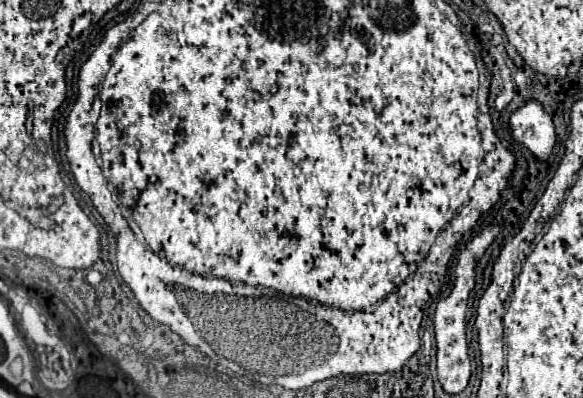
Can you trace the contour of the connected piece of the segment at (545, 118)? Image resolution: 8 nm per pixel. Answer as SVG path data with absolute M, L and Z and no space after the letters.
M529 101L509 117L513 137L525 145L537 159L547 159L555 145L555 127L551 117L535 101Z

